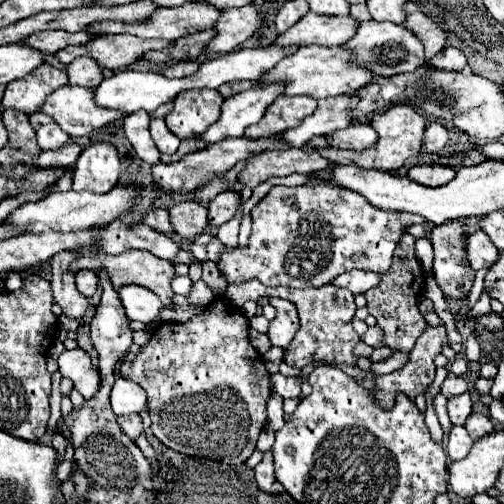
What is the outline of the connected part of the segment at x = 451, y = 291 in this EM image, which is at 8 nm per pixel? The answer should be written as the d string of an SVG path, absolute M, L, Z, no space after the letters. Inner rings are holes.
M452 219L442 225L434 225L430 231L430 241L434 247L434 279L438 281L444 295L452 299L466 299L474 283L474 269L466 263L466 237L468 237L468 219Z

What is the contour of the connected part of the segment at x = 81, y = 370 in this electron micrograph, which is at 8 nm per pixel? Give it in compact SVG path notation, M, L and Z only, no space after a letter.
M72 349L72 351L64 351L58 357L58 371L62 373L62 377L72 379L74 389L88 401L100 387L100 377L98 377L98 369L90 363L90 357L80 349Z

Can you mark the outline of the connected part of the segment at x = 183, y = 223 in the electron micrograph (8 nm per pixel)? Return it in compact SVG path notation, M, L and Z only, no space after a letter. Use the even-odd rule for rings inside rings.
M184 201L168 209L174 231L184 239L194 239L208 227L208 209L194 201Z

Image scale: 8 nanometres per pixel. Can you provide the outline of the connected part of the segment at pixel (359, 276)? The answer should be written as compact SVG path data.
M356 269L346 271L332 281L334 287L344 287L344 289L352 291L354 295L366 293L368 289L376 287L378 283L380 283L380 275L374 275L374 273L368 273L368 271L356 271Z

